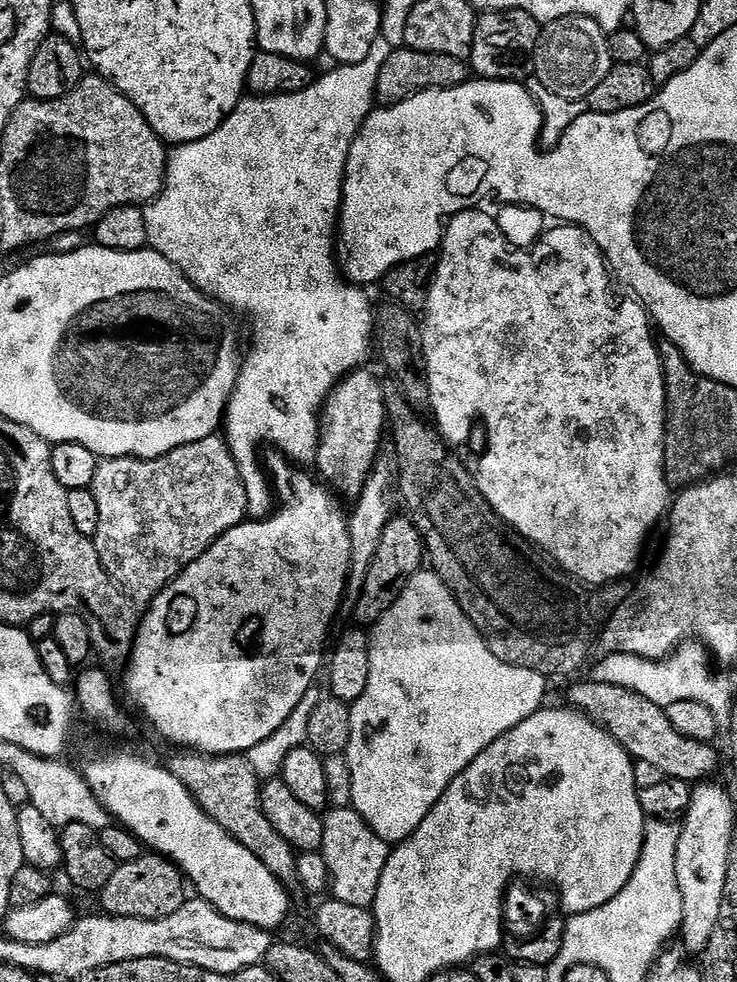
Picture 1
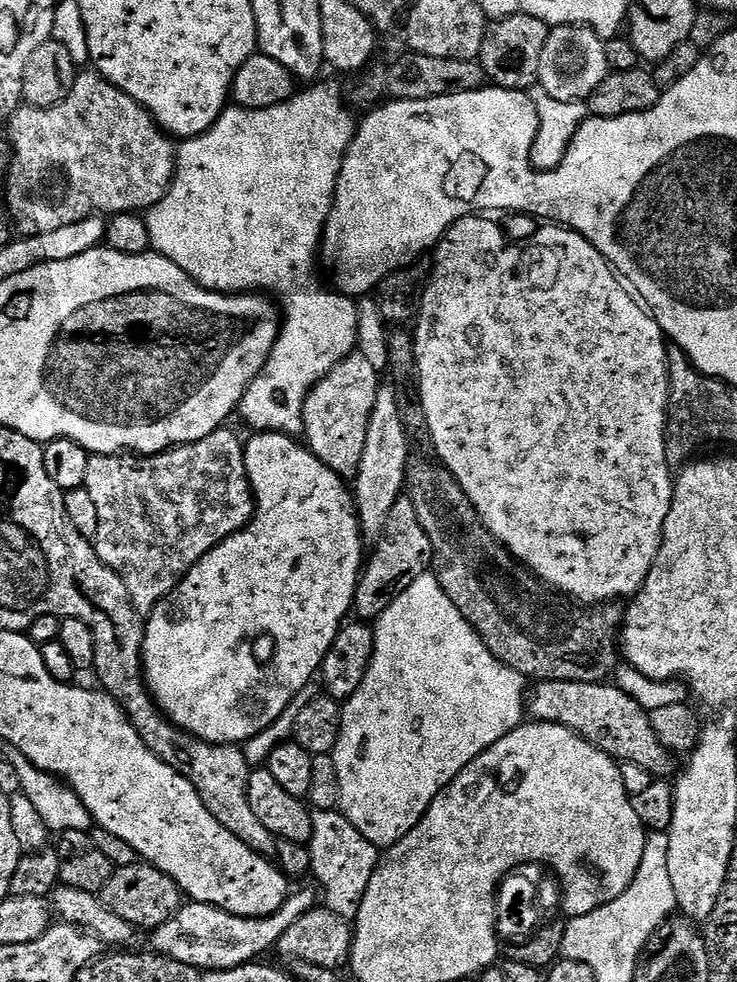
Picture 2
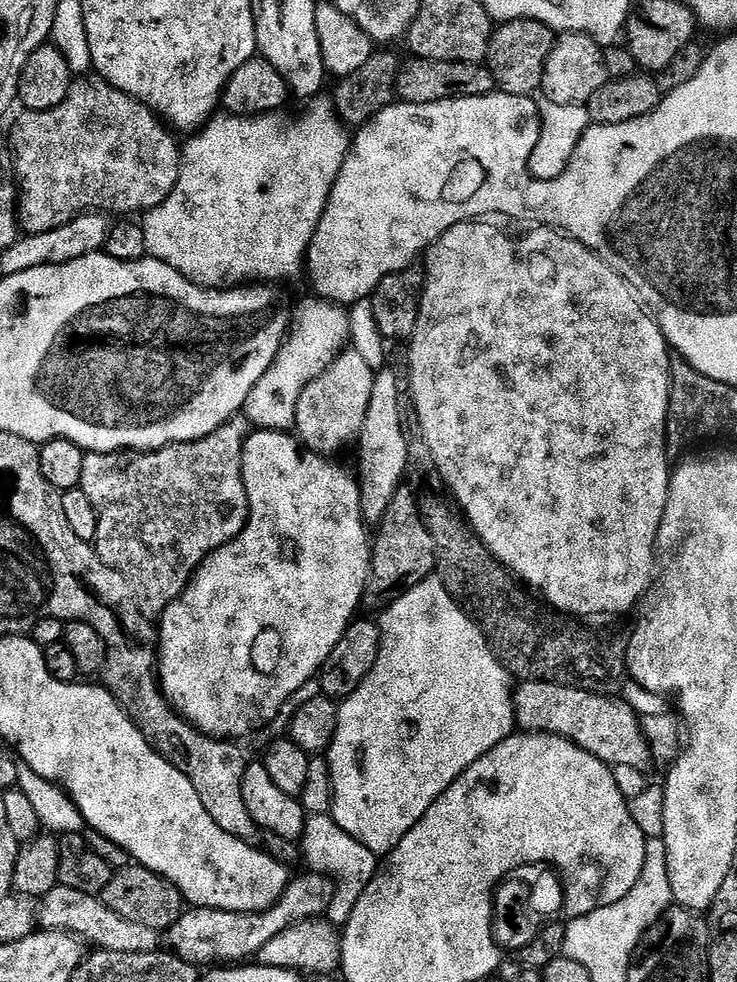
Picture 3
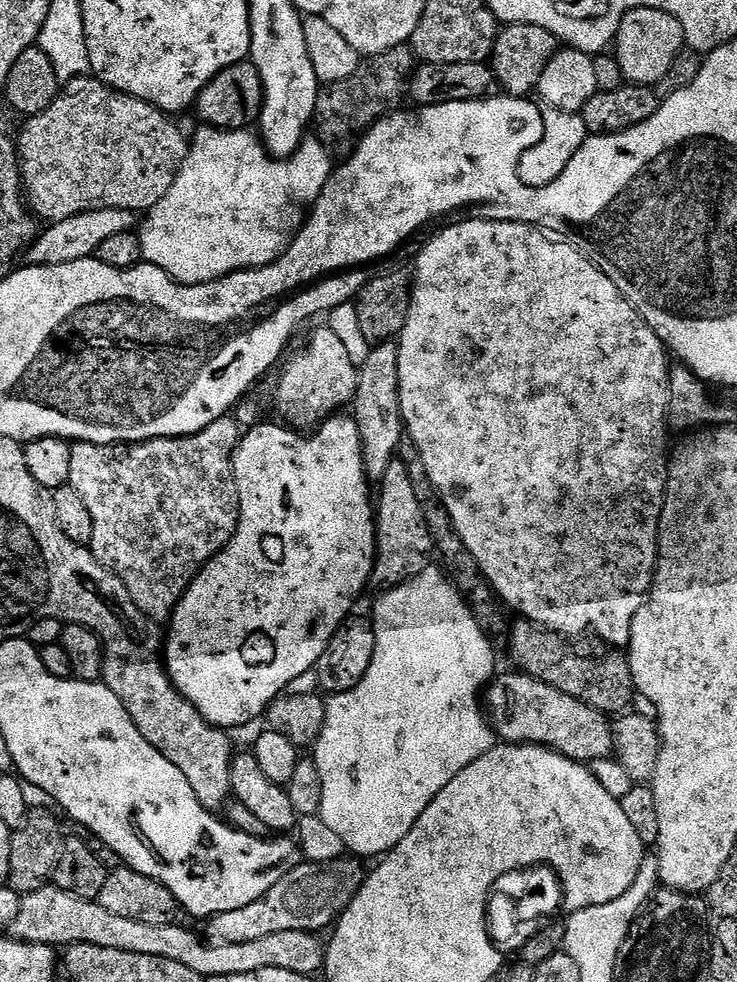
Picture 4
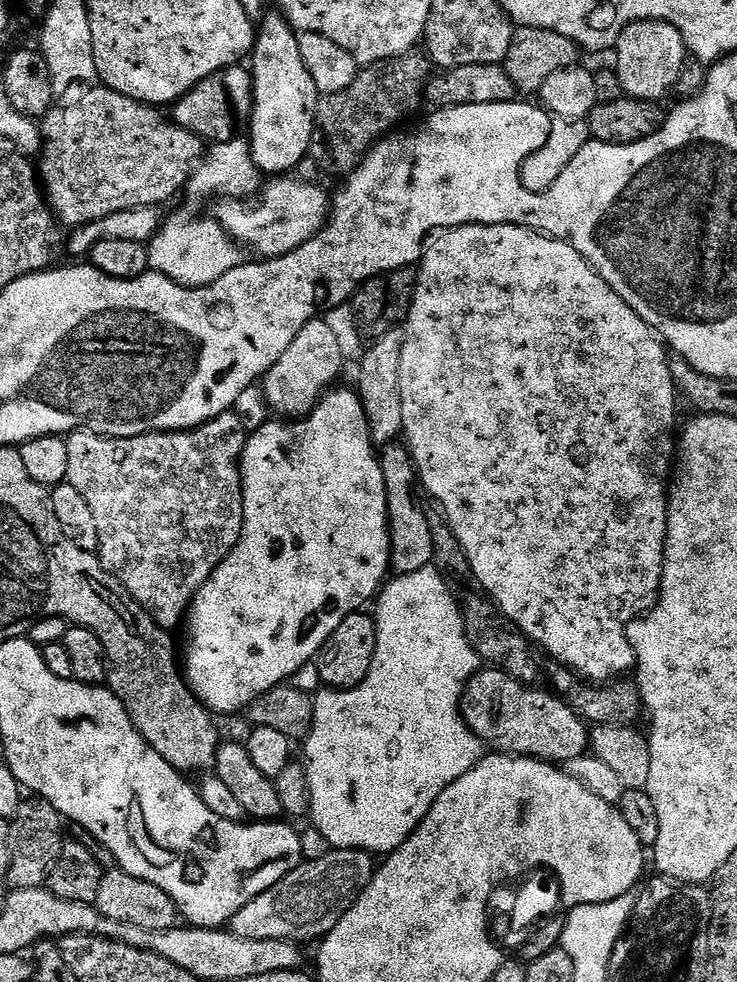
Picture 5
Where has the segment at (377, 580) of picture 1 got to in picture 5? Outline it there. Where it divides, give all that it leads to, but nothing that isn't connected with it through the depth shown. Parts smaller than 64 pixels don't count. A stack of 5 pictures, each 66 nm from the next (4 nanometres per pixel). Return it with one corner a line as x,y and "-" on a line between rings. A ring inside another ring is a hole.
399,444
387,445
380,454
380,465
383,468
383,482
386,486
388,499
388,533
392,547
393,573
405,576
429,567
432,559
437,555
434,550
434,538
428,521
429,513
420,509
416,501
416,488
418,492
418,473
407,447

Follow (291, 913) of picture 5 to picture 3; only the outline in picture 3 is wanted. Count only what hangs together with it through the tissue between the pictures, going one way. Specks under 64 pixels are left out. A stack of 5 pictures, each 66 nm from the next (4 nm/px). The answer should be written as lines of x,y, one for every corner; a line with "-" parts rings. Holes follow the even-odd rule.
305,870
306,872
302,873
301,876
293,875
291,879
288,881
288,887
285,888
284,892
281,893
280,899
276,901
275,904
270,908
265,908
262,912
227,912
226,910
222,910
221,908
198,908
195,906
189,907
184,913
178,918
178,922
176,925
170,930
170,936
172,936
172,945
170,945
171,951
175,953
175,955
181,956
183,960
187,960
189,964
194,964
197,966
203,966
203,964
211,965
213,962
211,960
216,960
218,958
224,958
226,960
223,961
231,961
228,960
230,958
236,958
238,956
248,956
248,958
253,957
255,953
262,948
270,940
270,938
274,938
274,934
282,934
282,930
286,930
290,926
294,926
298,922
302,922
303,920
314,920
325,915
327,908
330,906
331,899
334,898
335,894
335,886
333,877
329,875
324,875
323,872
315,872
313,870

